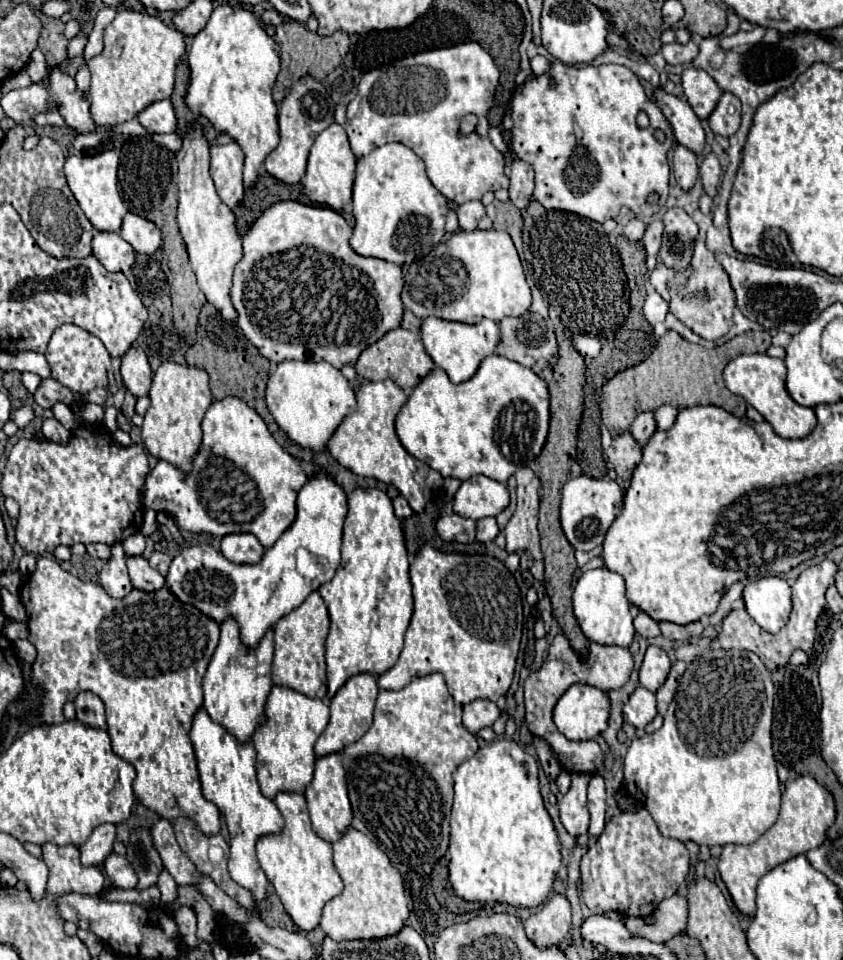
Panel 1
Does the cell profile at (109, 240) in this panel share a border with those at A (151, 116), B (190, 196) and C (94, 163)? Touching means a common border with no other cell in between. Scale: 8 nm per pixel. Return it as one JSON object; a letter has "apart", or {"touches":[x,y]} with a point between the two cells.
{"A":"apart","B":"apart","C":{"touches":[106,231]}}

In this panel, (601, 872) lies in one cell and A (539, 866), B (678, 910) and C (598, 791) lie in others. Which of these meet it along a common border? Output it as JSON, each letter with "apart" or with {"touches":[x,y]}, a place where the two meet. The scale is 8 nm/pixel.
{"A":"apart","B":{"touches":[662,900]},"C":{"touches":[602,831]}}

